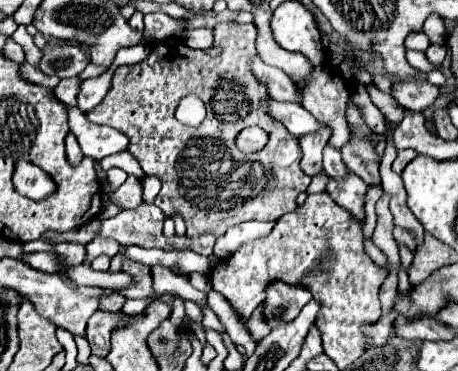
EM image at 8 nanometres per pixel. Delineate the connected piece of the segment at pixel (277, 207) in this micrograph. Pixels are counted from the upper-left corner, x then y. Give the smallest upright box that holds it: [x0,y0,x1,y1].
[86,22,310,236]

